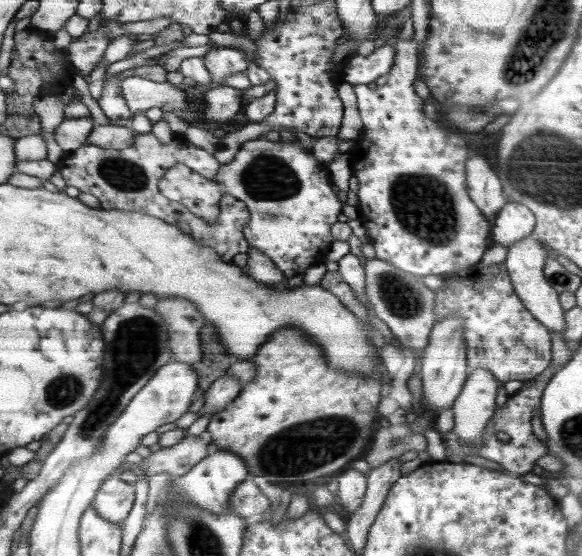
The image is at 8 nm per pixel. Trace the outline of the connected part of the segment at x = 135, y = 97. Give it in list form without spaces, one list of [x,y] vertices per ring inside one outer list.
[[[129,75],[121,81],[121,96],[132,113],[145,113],[149,108],[161,108],[170,105],[174,112],[187,109],[185,88],[175,86],[168,81],[154,82],[141,76]]]

